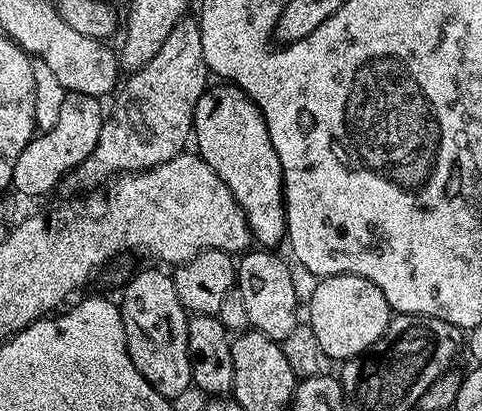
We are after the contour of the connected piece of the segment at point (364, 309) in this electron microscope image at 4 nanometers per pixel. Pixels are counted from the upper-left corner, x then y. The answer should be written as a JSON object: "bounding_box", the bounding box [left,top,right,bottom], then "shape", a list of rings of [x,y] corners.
{"bounding_box":[308,275,392,363],"shape":[[[336,275],[323,277],[310,293],[310,318],[308,324],[316,331],[316,340],[330,356],[331,362],[345,363],[352,357],[367,353],[382,338],[392,316],[384,291],[367,277]]]}

